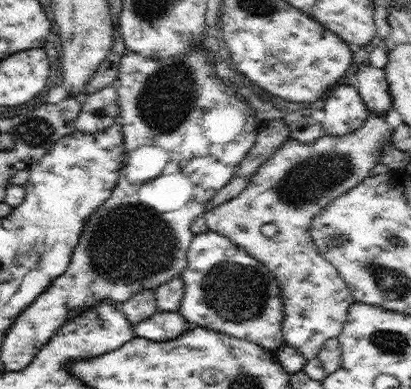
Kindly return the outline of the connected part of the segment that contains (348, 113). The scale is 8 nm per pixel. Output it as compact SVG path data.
M354 83L337 86L324 102L322 110L325 118L321 126L331 136L339 137L355 132L369 118L367 105L359 96Z

